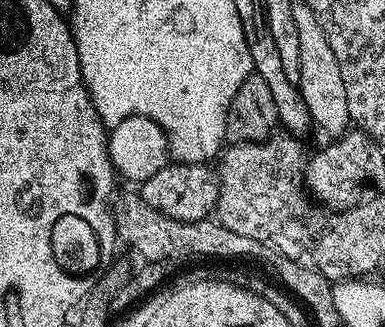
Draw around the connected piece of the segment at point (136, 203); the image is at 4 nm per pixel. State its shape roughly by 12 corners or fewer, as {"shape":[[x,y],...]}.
{"shape":[[139,192],[113,200],[116,244],[145,262],[264,259],[219,220],[178,221]]}

